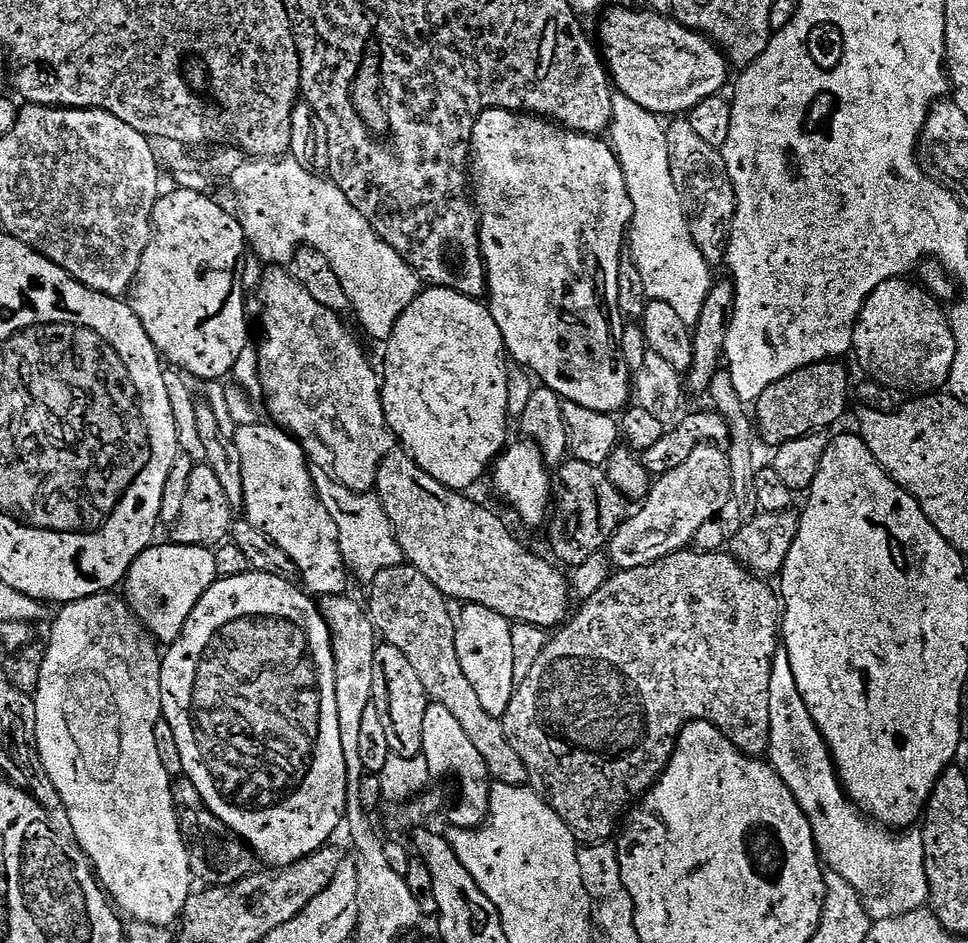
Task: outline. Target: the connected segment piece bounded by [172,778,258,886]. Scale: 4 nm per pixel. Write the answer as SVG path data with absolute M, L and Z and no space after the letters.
M187 778L177 779L172 786L172 797L180 823L180 833L184 835L184 844L188 848L192 874L197 881L205 880L203 883L208 886L227 886L237 884L239 880L244 880L257 871L256 853L228 829L226 822L219 820L209 810L206 802L202 802L202 794L198 794L194 782Z

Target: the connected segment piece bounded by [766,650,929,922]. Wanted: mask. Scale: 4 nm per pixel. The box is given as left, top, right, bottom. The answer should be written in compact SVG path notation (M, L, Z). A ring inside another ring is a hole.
M783 650L772 659L770 746L766 756L806 814L821 861L858 893L871 920L898 918L929 903L923 831L904 830L897 834L865 815L845 793L832 749L800 693L790 658Z

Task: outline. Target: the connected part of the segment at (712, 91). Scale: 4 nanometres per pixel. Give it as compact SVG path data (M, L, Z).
M627 6L614 8L607 13L608 25L604 28L604 44L608 47L606 67L615 87L635 104L642 106L647 112L655 112L661 118L668 118L673 114L691 113L692 108L698 106L698 102L702 102L702 98L718 96L725 91L729 57L704 33L687 28L668 14L651 10L633 10Z

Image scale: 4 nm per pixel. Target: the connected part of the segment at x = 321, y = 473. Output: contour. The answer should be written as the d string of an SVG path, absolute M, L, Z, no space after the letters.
M318 466L312 468L312 481L322 506L330 510L330 518L334 518L338 526L340 546L355 579L357 576L364 582L370 582L376 573L405 563L404 551L379 496L350 490L341 484L327 467L324 468L318 468Z

